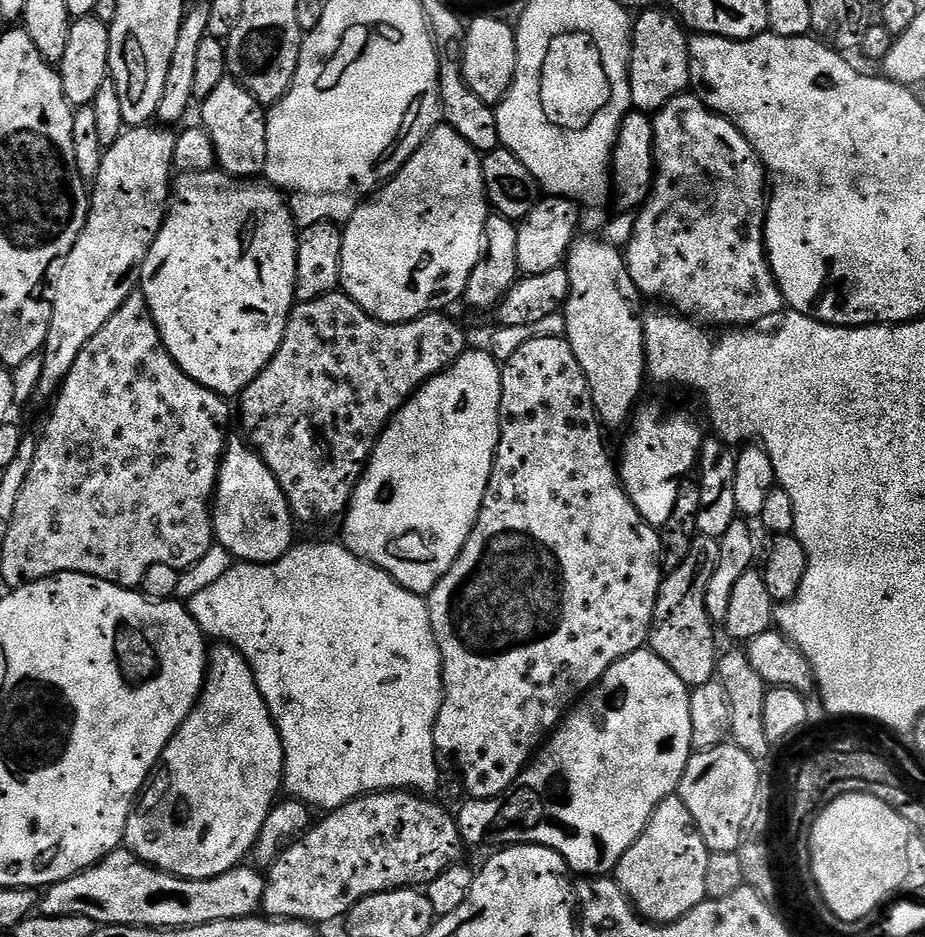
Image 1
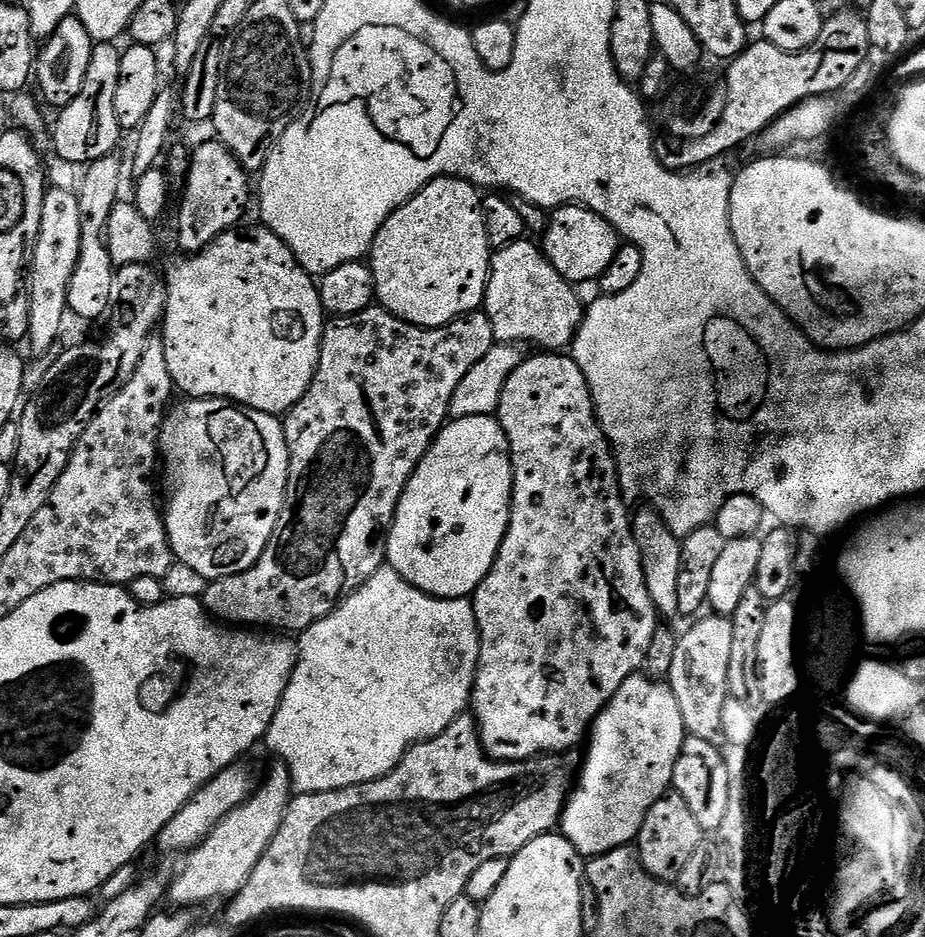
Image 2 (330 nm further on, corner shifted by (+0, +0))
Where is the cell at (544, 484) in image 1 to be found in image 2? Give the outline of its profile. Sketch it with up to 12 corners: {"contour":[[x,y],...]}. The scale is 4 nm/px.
{"contour":[[571,355],[494,413],[512,504],[470,597],[490,760],[564,754],[650,602]]}

